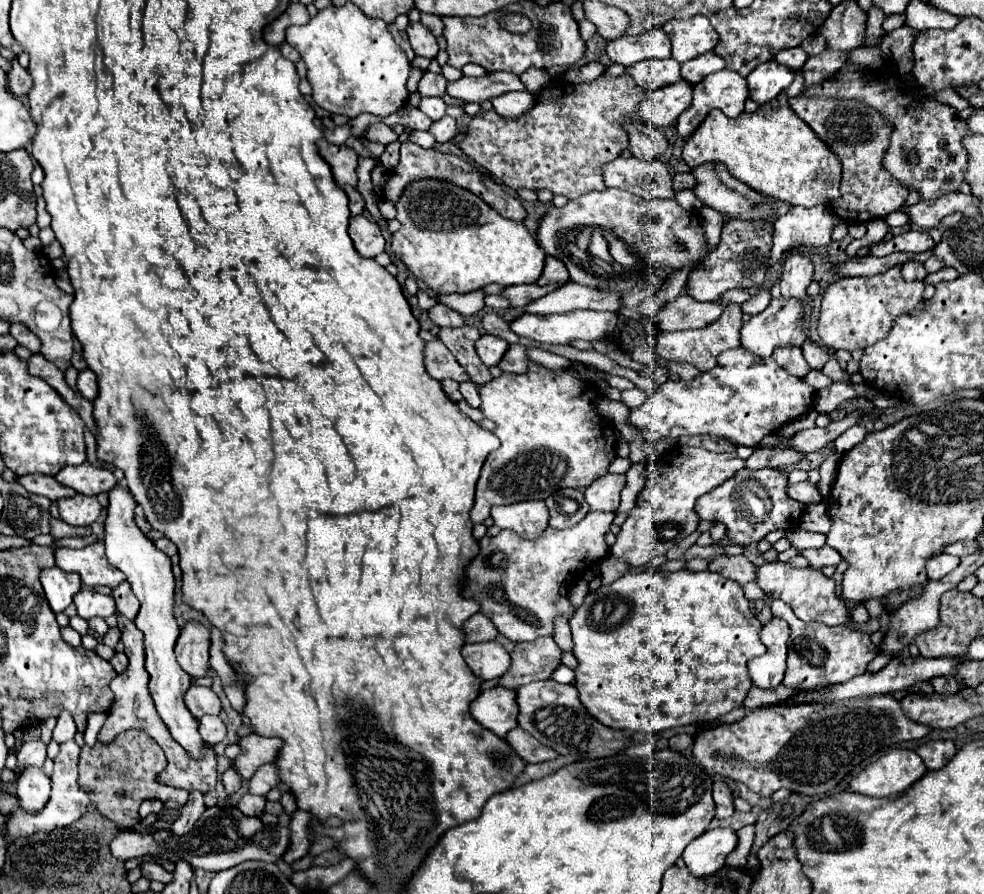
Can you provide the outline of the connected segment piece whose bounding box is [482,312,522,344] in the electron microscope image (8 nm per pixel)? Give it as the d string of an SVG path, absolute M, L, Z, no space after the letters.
M494 312L484 314L484 318L482 318L482 326L484 326L484 330L486 330L488 334L500 336L500 338L504 338L504 340L510 338L510 340L508 340L510 344L518 344L518 342L522 342L522 338L510 330L510 326L504 322L504 318L498 316L498 314L494 314Z

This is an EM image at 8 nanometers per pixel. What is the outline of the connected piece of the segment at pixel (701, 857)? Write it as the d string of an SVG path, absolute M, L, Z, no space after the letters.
M730 828L706 830L688 844L682 858L694 876L710 876L724 866L722 860L736 848L736 844L736 832Z

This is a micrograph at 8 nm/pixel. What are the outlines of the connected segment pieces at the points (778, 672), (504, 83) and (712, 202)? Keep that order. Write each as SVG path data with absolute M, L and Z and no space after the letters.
M772 618L760 630L760 640L766 646L766 654L752 658L748 662L748 670L752 676L752 684L758 688L776 688L782 684L784 668L786 668L786 640L788 640L788 624L782 618Z
M492 72L484 78L462 76L460 80L448 82L446 86L448 96L460 98L464 102L490 100L492 96L500 96L512 90L524 90L524 84L516 74L510 74L510 72Z
M704 164L692 170L698 184L694 194L710 208L728 214L732 218L746 218L752 212L752 204L762 200L750 188L744 188L740 180L732 180L724 166Z

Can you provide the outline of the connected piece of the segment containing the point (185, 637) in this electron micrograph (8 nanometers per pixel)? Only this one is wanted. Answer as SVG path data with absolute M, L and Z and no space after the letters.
M186 624L176 642L178 664L192 676L192 680L204 678L210 672L210 654L208 654L208 630L202 624Z

